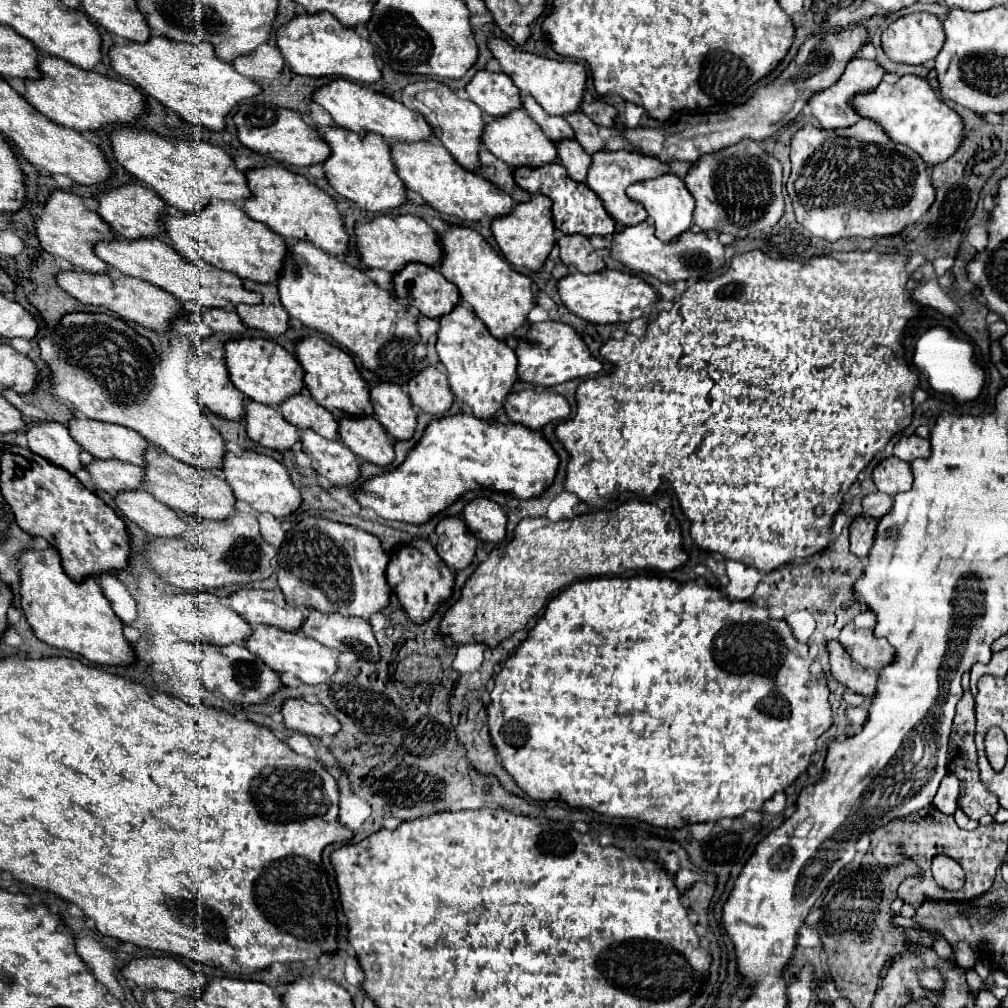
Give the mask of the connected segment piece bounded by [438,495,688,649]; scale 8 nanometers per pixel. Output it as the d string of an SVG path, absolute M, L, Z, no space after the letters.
M670 497L654 501L628 499L612 511L576 515L566 521L522 519L508 543L490 551L490 559L478 563L476 571L464 583L460 599L442 615L438 635L450 637L454 645L482 643L494 649L500 641L510 639L514 631L528 623L544 609L550 593L568 587L574 581L622 575L636 569L674 571L688 561L682 551L680 529L670 529L664 513L670 511Z

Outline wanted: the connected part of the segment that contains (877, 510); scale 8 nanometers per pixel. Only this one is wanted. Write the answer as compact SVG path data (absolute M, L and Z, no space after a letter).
M880 491L864 495L862 497L862 509L864 509L864 515L878 519L892 509L892 497L886 493L880 493Z

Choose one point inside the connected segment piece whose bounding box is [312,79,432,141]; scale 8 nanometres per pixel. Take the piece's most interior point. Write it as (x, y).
(352, 105)

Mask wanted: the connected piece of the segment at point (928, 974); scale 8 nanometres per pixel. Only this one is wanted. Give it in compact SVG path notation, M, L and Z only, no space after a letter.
M924 971L920 973L920 985L926 987L926 989L936 989L936 991L942 991L944 989L944 983L942 983L942 977L938 971Z

